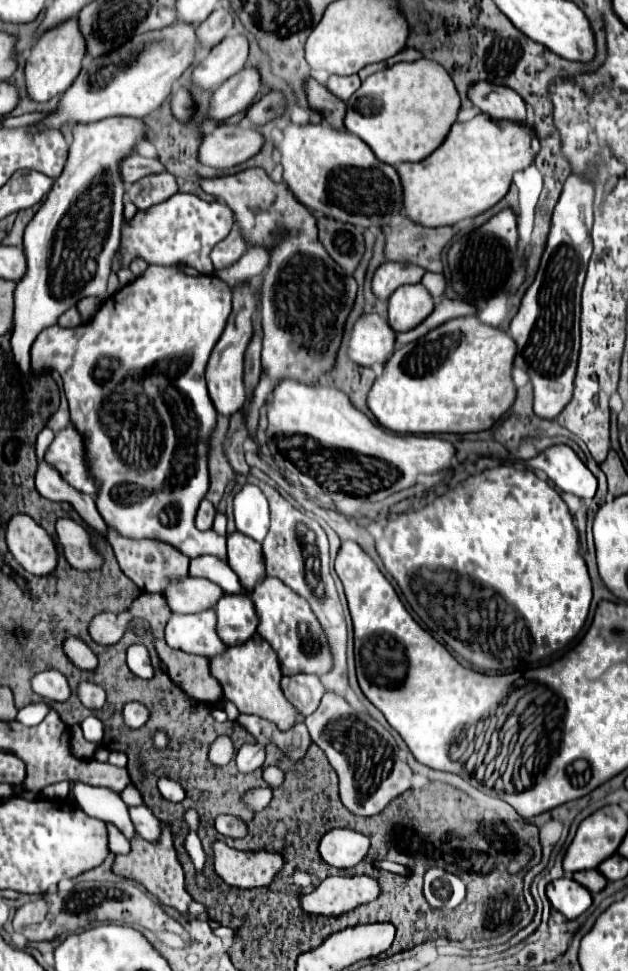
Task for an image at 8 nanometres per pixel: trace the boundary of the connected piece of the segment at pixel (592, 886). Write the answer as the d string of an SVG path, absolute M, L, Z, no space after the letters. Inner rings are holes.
M597 869L575 873L575 875L573 875L573 879L575 879L577 883L581 883L583 887L587 887L591 893L599 893L599 891L607 885L607 879L605 879Z

